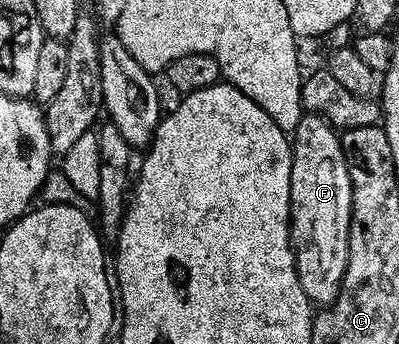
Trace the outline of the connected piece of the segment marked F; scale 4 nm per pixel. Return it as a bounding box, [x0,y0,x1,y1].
[290,115,354,306]

